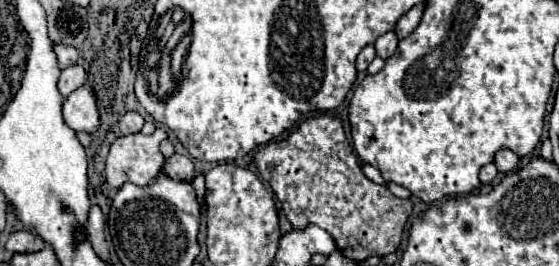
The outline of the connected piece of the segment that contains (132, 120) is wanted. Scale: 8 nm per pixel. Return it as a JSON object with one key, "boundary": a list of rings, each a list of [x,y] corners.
{"boundary":[[[127,112],[127,114],[121,118],[121,122],[119,122],[121,134],[135,134],[135,132],[141,132],[143,124],[145,124],[145,120],[143,120],[143,116],[141,116],[139,112]]]}

